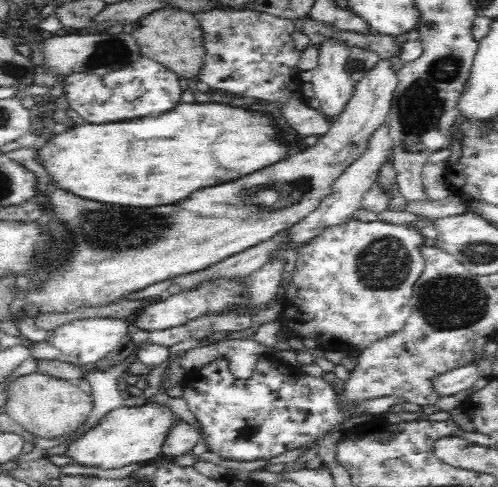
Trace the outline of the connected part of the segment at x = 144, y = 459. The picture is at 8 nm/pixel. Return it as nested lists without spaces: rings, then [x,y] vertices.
[[[161,403],[115,408],[104,414],[86,434],[65,445],[65,455],[72,462],[96,468],[122,468],[129,464],[146,464],[162,458],[162,446],[168,432],[183,422],[170,406]]]

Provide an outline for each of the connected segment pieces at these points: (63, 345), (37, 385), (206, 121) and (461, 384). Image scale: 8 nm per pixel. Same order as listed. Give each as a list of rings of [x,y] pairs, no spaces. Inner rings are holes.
[[[90,316],[82,320],[72,320],[68,324],[60,326],[54,330],[50,343],[60,352],[61,360],[72,363],[73,365],[94,364],[102,360],[106,354],[110,354],[126,334],[128,334],[130,322],[126,319],[100,318],[100,316]]]
[[[38,372],[22,375],[4,389],[8,391],[6,414],[30,434],[42,440],[62,438],[80,430],[94,407],[92,395],[84,393],[73,382]]]
[[[178,104],[174,110],[160,114],[158,118],[136,118],[120,124],[74,125],[74,128],[51,136],[36,152],[36,160],[60,191],[66,190],[74,196],[104,204],[156,206],[174,204],[198,188],[246,176],[248,172],[256,172],[286,158],[290,146],[280,144],[272,136],[275,136],[272,122],[260,114],[220,104]]]
[[[473,363],[467,364],[434,378],[434,389],[440,396],[452,396],[472,388],[474,382],[480,378],[482,378],[482,368]]]

